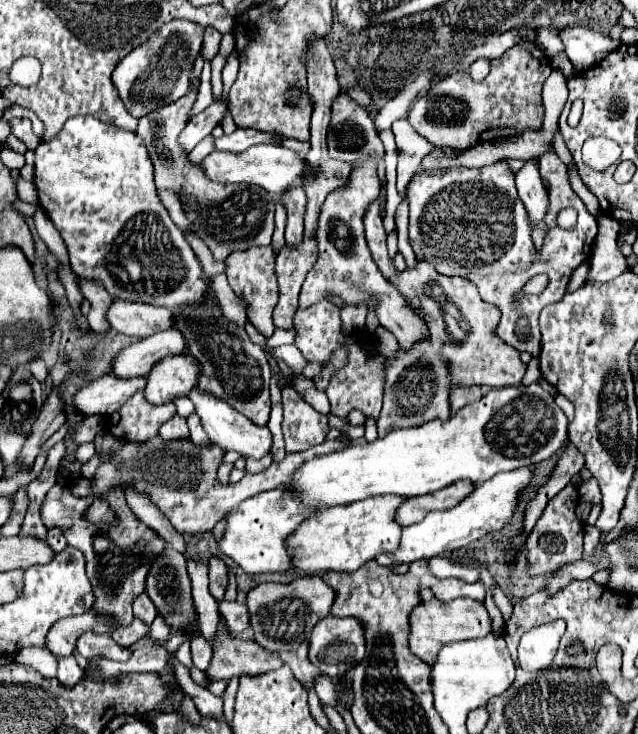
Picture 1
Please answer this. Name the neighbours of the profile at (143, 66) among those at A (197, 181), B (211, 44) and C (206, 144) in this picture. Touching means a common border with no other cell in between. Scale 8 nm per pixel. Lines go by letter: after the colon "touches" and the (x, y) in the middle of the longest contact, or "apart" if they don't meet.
A: touches (166, 103)
B: touches (202, 40)
C: apart

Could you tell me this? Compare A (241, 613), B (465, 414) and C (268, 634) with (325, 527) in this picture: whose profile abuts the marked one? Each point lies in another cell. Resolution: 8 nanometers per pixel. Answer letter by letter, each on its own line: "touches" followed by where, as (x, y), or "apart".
A: apart
B: touches (365, 498)
C: touches (312, 573)

